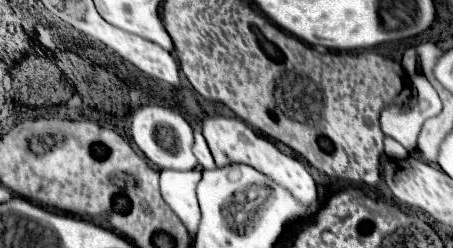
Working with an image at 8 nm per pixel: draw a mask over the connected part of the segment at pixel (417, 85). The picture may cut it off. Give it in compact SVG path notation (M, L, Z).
M414 72L410 82L412 96L408 106L386 106L380 112L380 130L384 136L400 142L408 152L414 152L416 138L424 120L436 114L436 90L430 82L426 82L426 74L418 76L418 72Z

